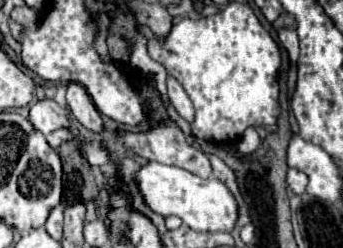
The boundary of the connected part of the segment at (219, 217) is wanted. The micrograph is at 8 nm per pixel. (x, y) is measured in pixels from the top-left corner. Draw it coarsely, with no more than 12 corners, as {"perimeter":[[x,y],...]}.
{"perimeter":[[146,163],[144,201],[194,231],[232,231],[238,203],[224,181]]}

